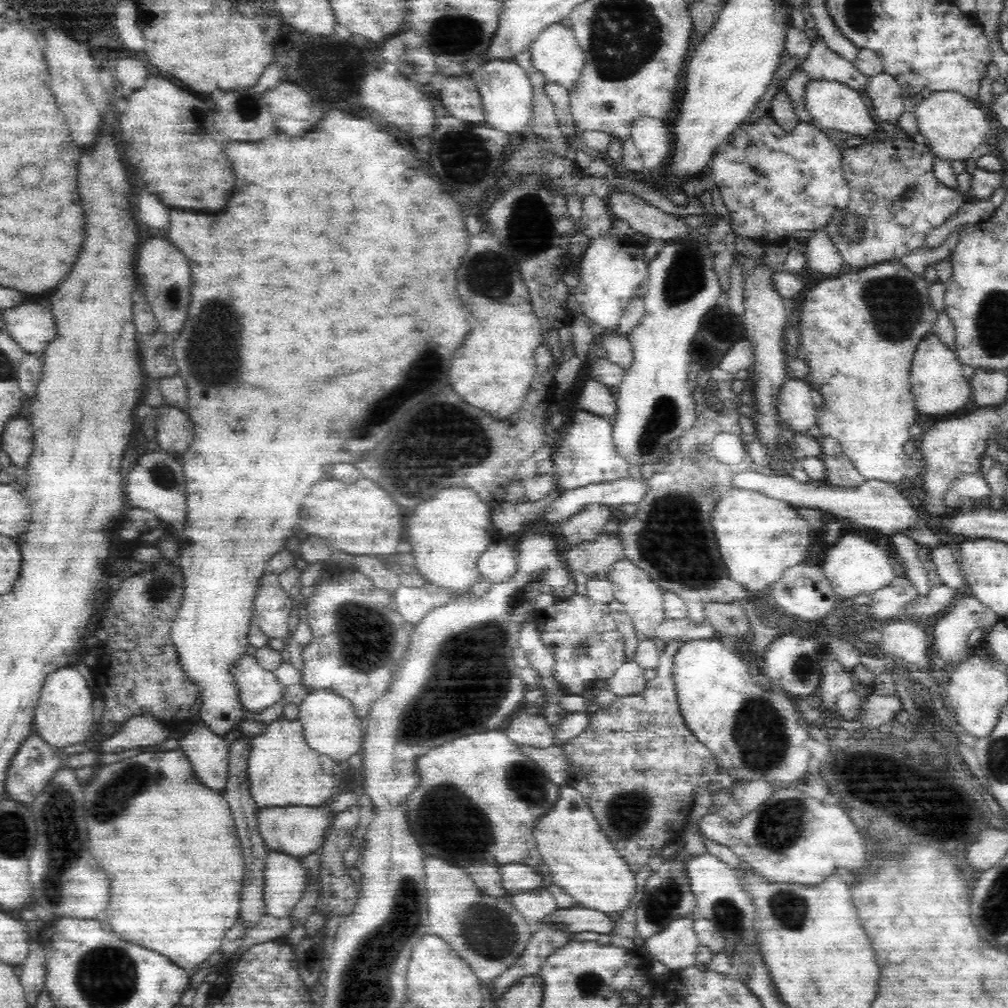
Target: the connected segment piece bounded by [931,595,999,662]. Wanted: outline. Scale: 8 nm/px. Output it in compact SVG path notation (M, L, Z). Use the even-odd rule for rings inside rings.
M975 596L964 597L947 615L938 620L932 629L931 644L936 642L936 654L942 659L956 662L966 654L966 639L975 628L989 629L999 622L998 615L982 604Z

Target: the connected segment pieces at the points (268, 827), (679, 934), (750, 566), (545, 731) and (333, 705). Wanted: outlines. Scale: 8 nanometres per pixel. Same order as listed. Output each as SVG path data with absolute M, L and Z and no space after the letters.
M260 806L254 814L254 832L269 849L281 850L290 854L308 855L320 849L325 829L330 821L329 809L303 806Z
M692 912L670 919L662 932L643 942L648 953L646 960L658 960L671 971L697 966L695 956L701 943L695 922Z
M749 490L722 492L714 502L710 526L715 547L728 577L751 590L771 585L786 567L802 562L802 550L807 545L802 521L790 514L790 508L780 500Z
M522 707L522 710L516 713L515 718L510 720L510 724L508 724L508 728L505 729L506 734L520 746L535 746L540 748L546 748L550 745L554 745L556 743L556 736L553 733L550 726L546 723L546 719L543 716L543 713L531 712L530 714Z
M316 689L311 690L298 705L306 740L320 754L330 755L345 764L353 754L361 752L365 719L359 716L348 697L338 694L334 689Z

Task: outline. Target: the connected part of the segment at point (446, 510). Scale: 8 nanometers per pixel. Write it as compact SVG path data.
M456 484L456 486L444 486L436 490L430 500L424 500L414 508L412 516L405 516L405 524L408 522L406 538L414 546L411 554L412 568L421 570L422 574L436 584L457 586L462 593L470 590L471 584L481 579L474 568L474 560L478 558L478 554L487 549L494 536L494 527L498 528L493 522L492 514L493 505L486 502L473 486Z

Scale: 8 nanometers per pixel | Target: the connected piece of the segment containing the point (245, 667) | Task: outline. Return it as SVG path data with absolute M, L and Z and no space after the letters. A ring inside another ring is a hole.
M254 656L242 657L235 673L238 685L242 687L242 699L247 709L260 712L283 699L285 687L280 684L276 674L266 670Z

